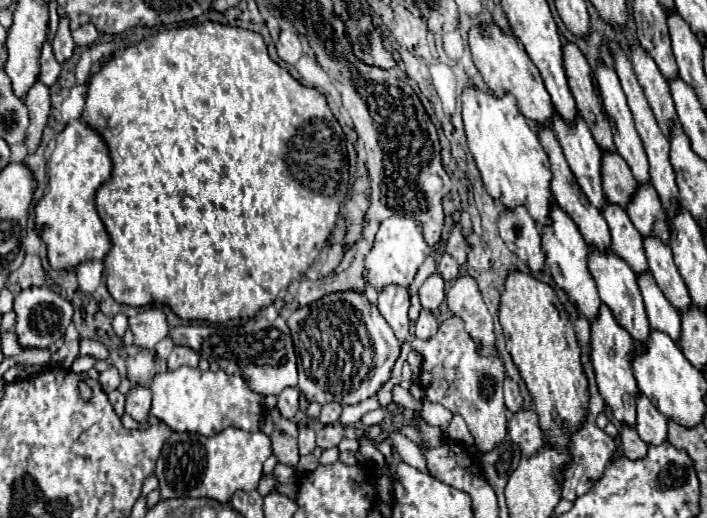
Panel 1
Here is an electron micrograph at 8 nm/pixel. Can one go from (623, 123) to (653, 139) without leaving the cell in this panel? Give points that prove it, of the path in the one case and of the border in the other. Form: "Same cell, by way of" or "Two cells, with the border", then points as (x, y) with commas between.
Two cells, with the border (615, 69), (627, 97), (627, 104), (634, 118), (636, 131), (638, 131), (638, 135), (640, 135), (646, 150), (651, 182)

